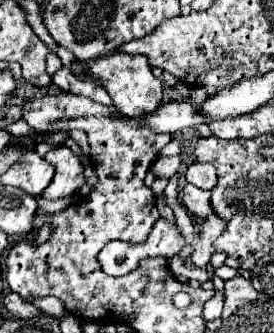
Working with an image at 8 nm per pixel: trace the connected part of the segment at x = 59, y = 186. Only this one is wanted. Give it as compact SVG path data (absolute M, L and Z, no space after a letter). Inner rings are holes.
M54 147L44 155L44 159L56 169L52 183L44 189L44 199L62 199L74 195L84 181L84 165L74 157L68 147Z

